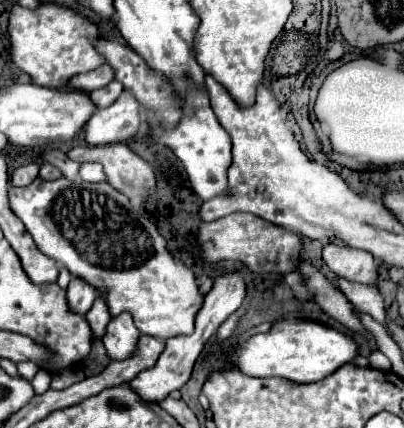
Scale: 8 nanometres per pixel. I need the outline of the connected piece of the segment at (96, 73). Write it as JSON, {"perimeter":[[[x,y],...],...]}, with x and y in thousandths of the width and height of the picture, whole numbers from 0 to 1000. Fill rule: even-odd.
{"perimeter":[[[250,152],[250,157],[240,157],[240,161],[220,166],[220,171],[186,175],[186,180],[176,185],[176,199],[181,199],[181,208],[235,213],[235,208],[245,208],[245,203],[255,203],[255,199],[275,194],[275,189],[285,189],[285,175],[280,175],[275,157]]]}

